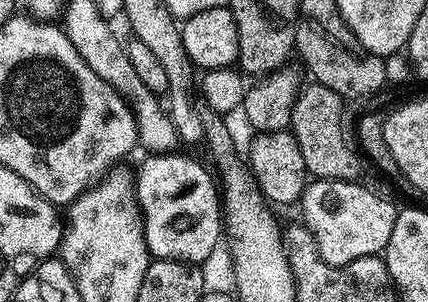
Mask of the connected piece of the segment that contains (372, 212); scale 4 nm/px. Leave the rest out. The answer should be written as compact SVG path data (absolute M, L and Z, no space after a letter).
M314 178L306 182L305 191L299 200L300 218L313 235L317 252L325 263L342 267L359 257L381 255L387 241L391 241L398 204L361 185L360 182L348 179Z

